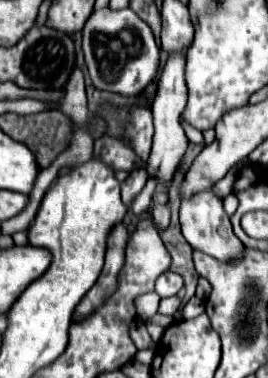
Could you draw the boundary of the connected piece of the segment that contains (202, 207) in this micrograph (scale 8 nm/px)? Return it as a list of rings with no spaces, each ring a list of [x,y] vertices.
[[[206,188],[204,192],[196,192],[190,198],[182,198],[180,204],[180,228],[184,238],[192,248],[198,248],[218,260],[234,260],[242,256],[242,242],[232,232],[232,224],[228,214],[224,212],[222,198],[218,198],[212,188]]]

